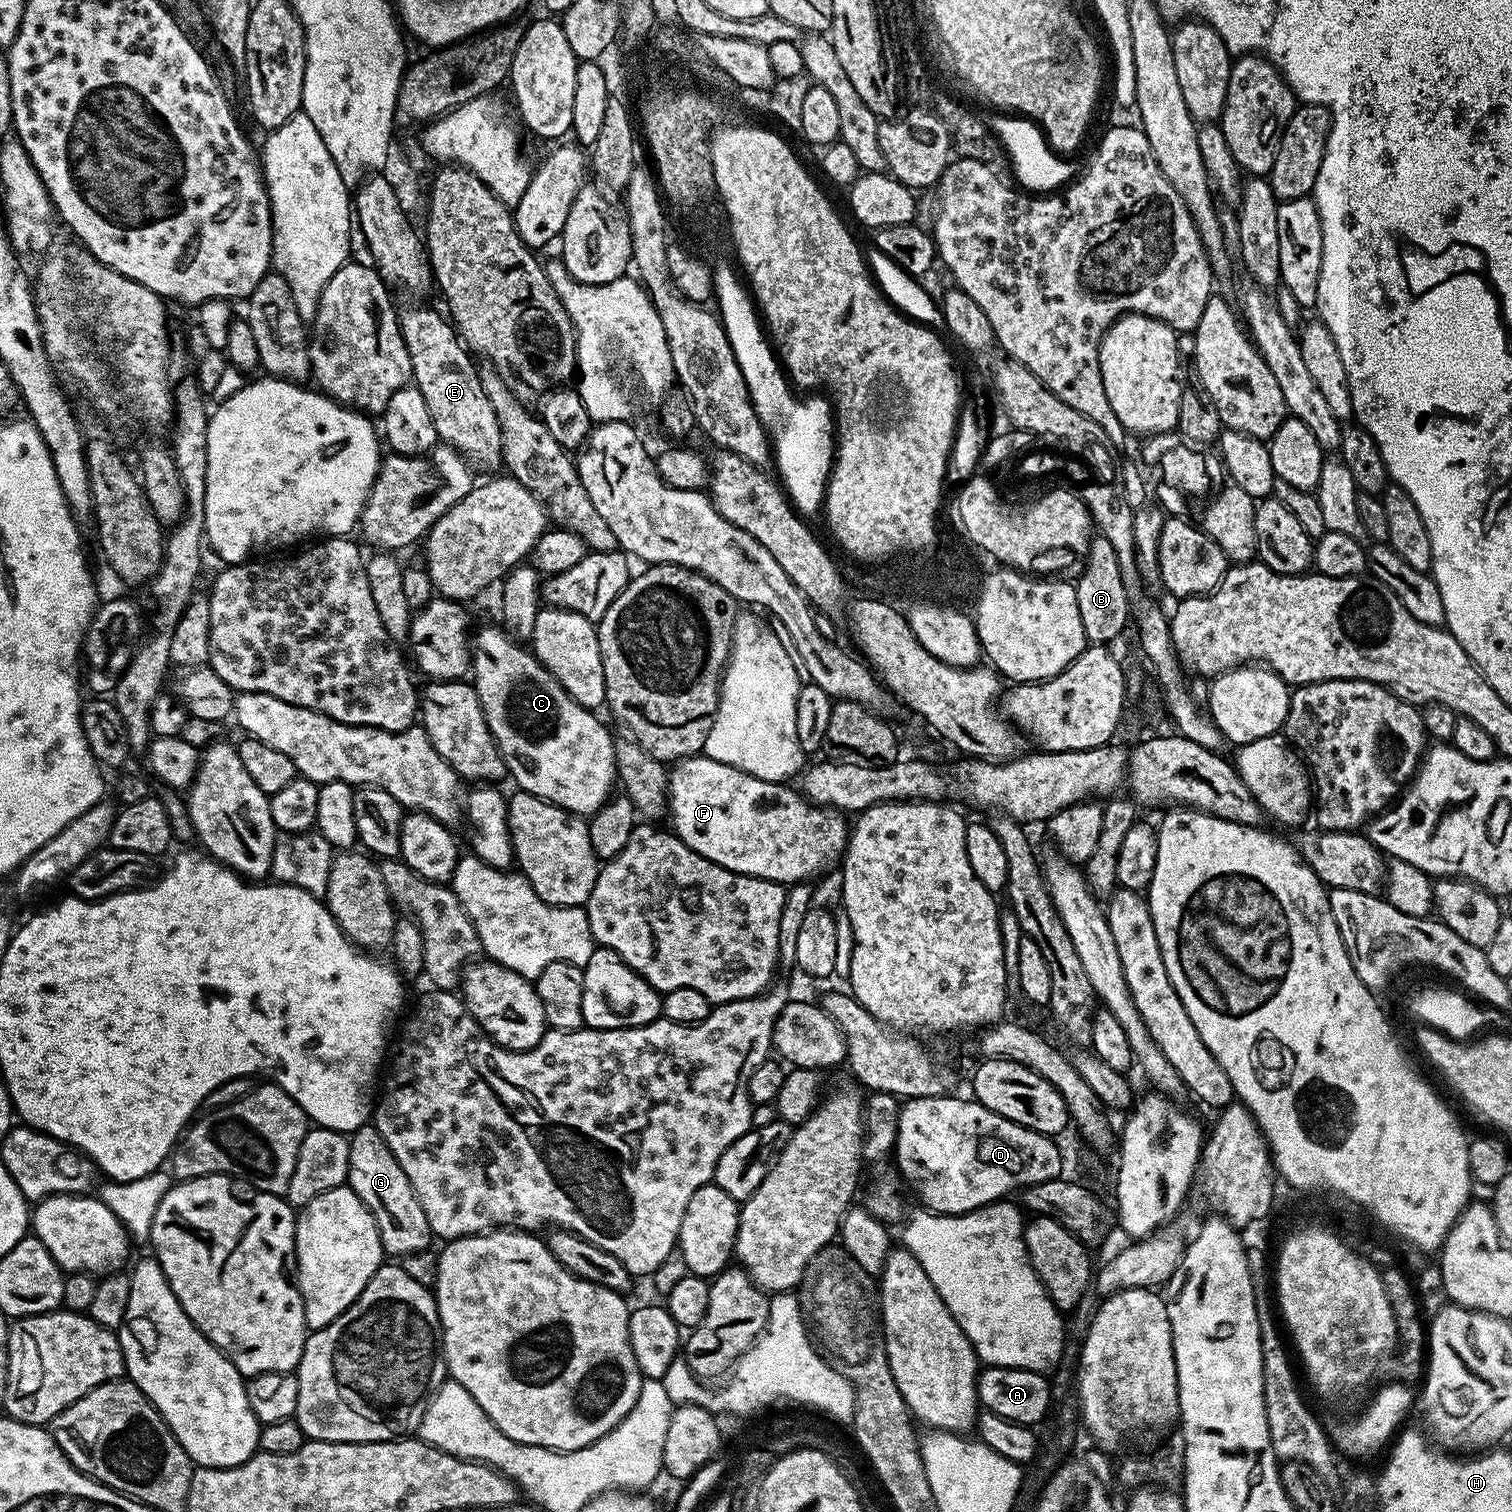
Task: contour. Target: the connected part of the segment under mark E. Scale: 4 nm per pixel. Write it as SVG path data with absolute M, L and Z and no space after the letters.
M420 304L399 309L400 333L410 354L412 380L422 398L426 398L426 410L430 410L437 437L449 448L455 448L473 465L500 468L500 432L494 406L482 390L477 365L469 349L446 319L445 313L440 312L423 308Z

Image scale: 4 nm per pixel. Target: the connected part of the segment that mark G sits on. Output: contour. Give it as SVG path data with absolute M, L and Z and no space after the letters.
M366 1123L357 1132L351 1133L348 1145L350 1166L347 1187L352 1188L372 1211L385 1253L392 1258L403 1258L415 1252L429 1251L431 1244L428 1243L434 1240L430 1222L426 1222L426 1213L410 1186L410 1178L406 1178L406 1170L398 1166L398 1158L394 1158L390 1146L386 1146L386 1138L382 1138L375 1126Z

